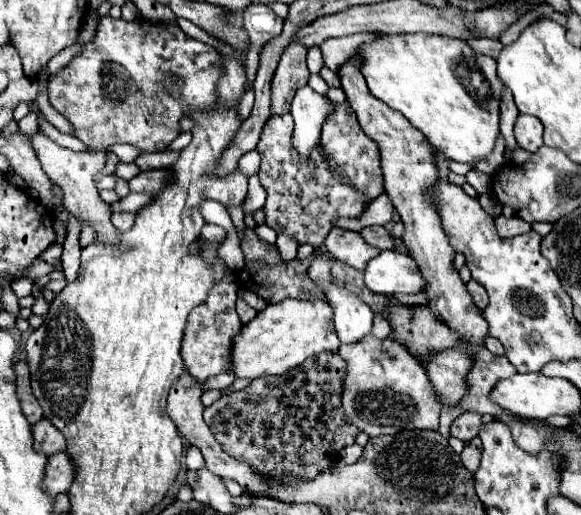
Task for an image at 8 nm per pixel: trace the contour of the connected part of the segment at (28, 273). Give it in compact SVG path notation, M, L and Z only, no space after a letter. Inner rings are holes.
M37 258L31 267L29 269L25 269L23 273L19 274L19 277L28 277L31 280L35 280L37 278L40 278L42 276L47 276L49 273L55 270L61 270L62 269L62 264L57 263L55 265L50 265L43 261L40 258Z

